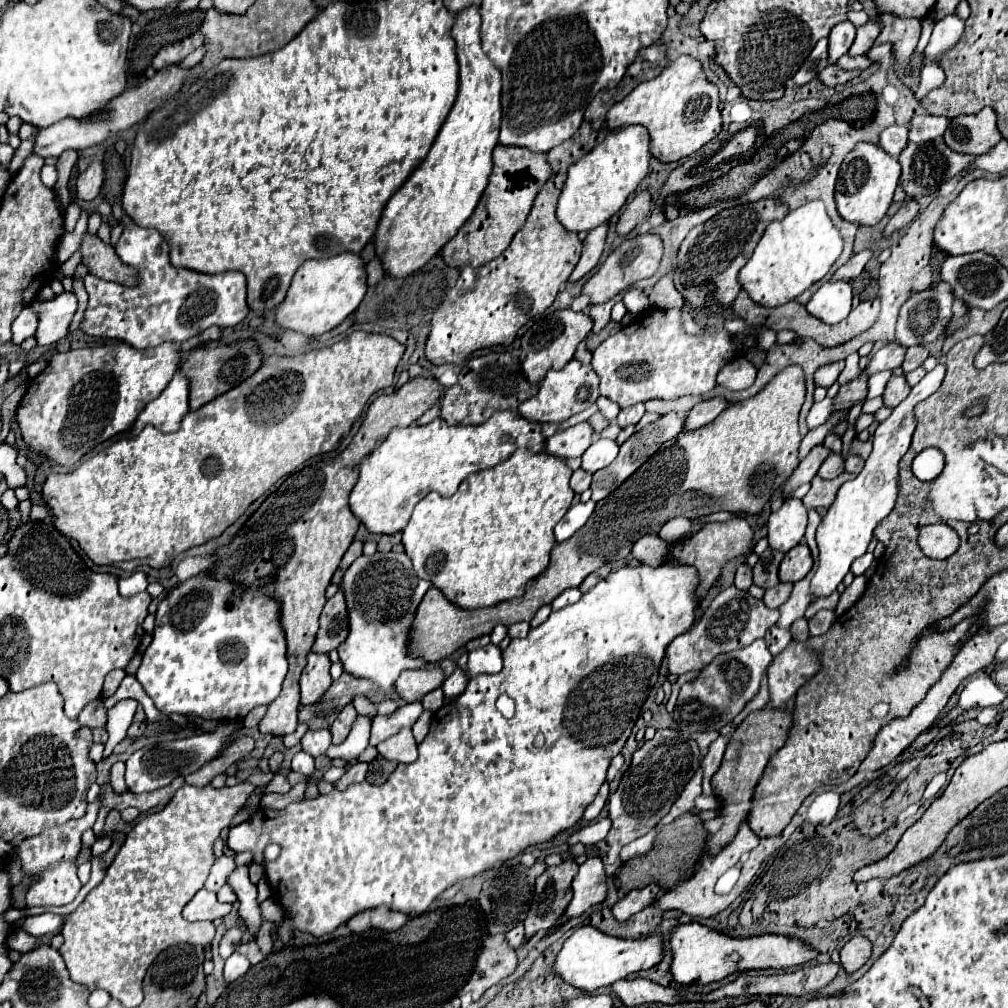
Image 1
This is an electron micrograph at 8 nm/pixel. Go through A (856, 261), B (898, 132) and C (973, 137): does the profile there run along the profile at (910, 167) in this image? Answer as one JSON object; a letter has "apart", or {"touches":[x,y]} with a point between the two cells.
{"A":"apart","B":{"touches":[902,149]},"C":{"touches":[956,151]}}

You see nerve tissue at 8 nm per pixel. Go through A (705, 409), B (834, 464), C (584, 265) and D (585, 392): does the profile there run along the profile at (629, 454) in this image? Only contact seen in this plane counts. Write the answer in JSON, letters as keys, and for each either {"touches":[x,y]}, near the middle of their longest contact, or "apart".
{"A":{"touches":[683,422]},"B":"apart","C":"apart","D":"apart"}

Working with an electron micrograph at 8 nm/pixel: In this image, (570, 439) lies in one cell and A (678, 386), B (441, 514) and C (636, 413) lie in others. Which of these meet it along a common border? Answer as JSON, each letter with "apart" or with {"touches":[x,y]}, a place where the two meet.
{"A":"apart","B":{"touches":[553,454]},"C":"apart"}

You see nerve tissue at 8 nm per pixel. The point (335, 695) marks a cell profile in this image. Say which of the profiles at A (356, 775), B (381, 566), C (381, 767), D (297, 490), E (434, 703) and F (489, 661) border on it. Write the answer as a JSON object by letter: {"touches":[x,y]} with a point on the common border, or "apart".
{"A":"apart","B":{"touches":[362,678]},"C":"apart","D":{"touches":[297,714]},"E":"apart","F":"apart"}

